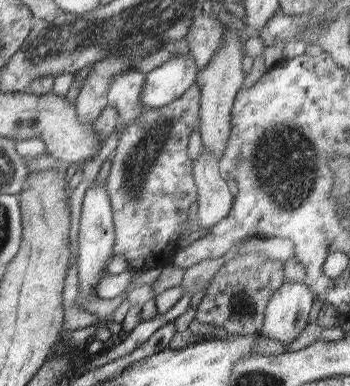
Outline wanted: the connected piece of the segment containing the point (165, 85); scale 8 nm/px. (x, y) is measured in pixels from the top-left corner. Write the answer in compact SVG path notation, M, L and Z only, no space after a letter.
M192 54L174 56L162 66L150 70L145 75L140 106L142 108L160 108L174 102L195 82L199 71Z

